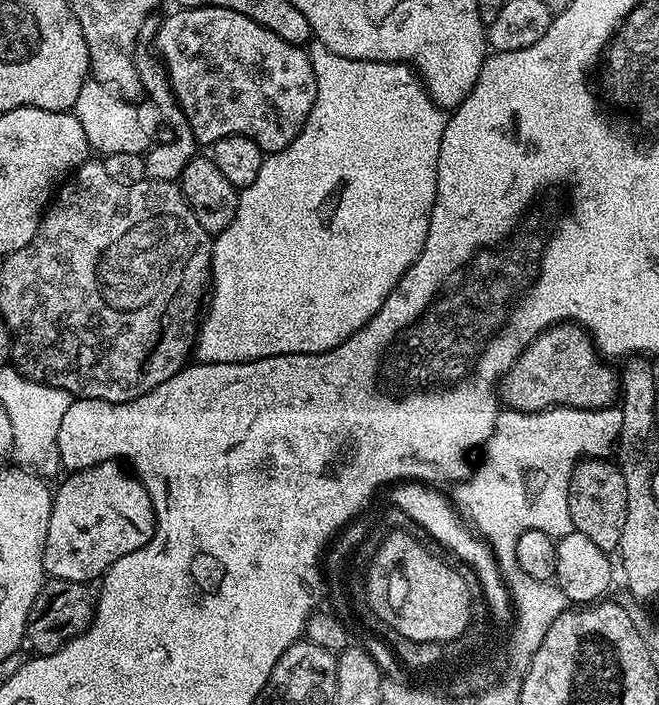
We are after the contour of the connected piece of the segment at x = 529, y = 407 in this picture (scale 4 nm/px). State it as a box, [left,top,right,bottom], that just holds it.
[498,322,618,412]

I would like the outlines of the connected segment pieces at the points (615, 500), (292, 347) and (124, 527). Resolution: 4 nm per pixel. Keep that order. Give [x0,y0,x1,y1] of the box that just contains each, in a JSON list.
[[568,458,626,554],[194,42,446,363],[44,458,155,584]]

